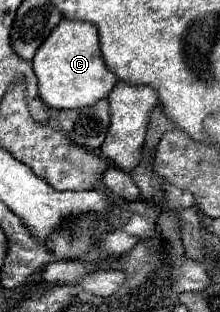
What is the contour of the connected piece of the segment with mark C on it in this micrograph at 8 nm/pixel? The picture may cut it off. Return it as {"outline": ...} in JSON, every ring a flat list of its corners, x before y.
{"outline":[[63,18,33,58,33,70,39,80,39,96,49,108,83,108,109,96,117,76,103,64,99,52,97,28,89,22]]}

